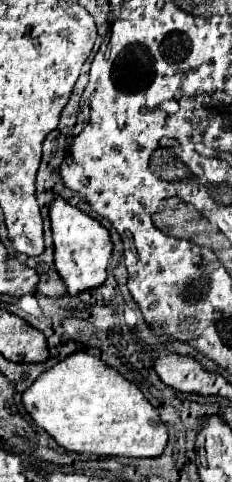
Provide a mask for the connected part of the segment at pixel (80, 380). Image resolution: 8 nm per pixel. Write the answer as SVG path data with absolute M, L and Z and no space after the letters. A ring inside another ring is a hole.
M83 351L67 355L41 373L23 391L21 403L33 423L67 451L109 457L157 457L167 443L167 427L163 427L145 395L101 359Z

